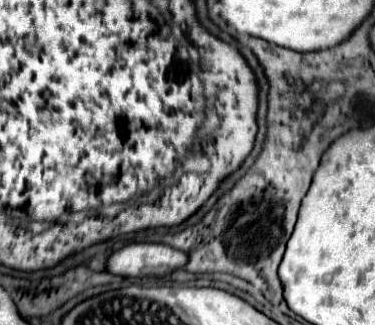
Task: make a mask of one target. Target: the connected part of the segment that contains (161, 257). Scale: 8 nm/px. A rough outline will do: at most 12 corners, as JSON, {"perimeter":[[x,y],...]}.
{"perimeter":[[129,243],[105,267],[121,277],[161,277],[185,265],[165,243]]}

